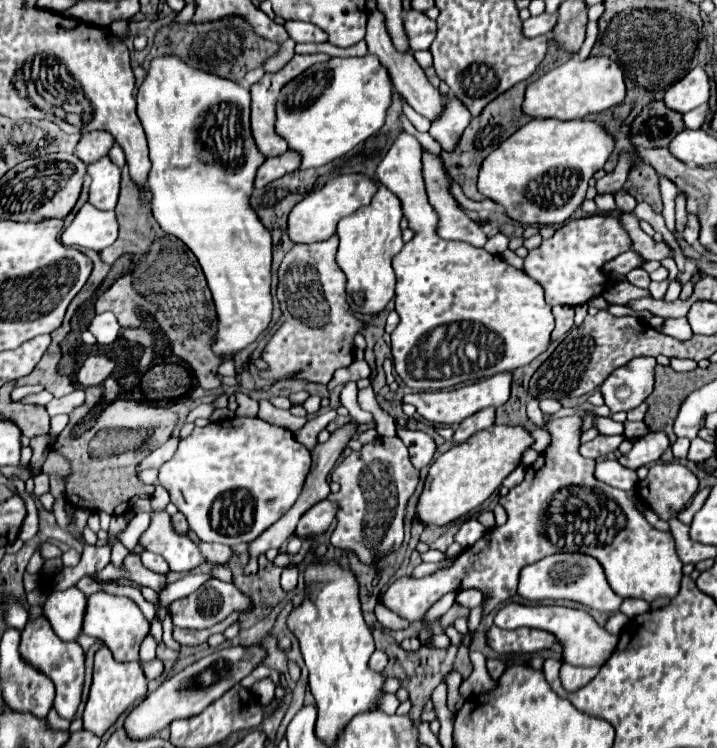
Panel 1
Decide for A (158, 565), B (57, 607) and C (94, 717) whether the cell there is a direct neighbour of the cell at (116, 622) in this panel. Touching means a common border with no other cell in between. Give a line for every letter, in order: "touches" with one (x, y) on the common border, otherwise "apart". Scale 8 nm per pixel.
A: apart
B: touches (84, 614)
C: touches (115, 658)

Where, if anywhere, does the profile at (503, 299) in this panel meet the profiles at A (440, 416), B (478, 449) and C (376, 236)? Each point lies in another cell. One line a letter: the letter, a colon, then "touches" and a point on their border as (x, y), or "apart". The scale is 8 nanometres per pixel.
A: touches (461, 384)
B: apart
C: touches (394, 271)

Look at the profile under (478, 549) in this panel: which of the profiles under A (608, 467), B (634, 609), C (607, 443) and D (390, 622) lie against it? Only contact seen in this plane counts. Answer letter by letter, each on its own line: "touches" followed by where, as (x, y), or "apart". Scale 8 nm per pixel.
A: touches (607, 483)
B: touches (638, 597)
C: touches (584, 455)
D: touches (394, 612)

